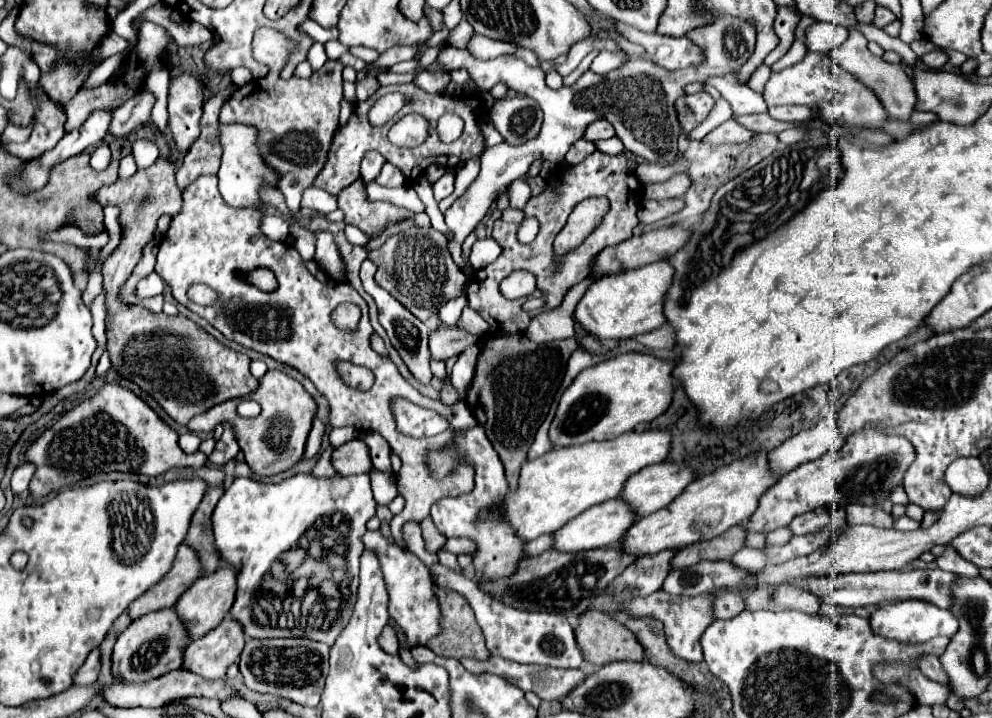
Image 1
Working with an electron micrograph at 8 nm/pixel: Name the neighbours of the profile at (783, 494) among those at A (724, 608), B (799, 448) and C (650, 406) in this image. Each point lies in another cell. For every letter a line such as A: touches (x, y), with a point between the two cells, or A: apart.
A: apart
B: touches (805, 462)
C: apart

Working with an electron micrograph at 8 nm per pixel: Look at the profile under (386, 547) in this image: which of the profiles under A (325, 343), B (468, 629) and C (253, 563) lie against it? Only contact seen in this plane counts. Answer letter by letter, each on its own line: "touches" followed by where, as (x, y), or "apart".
A: touches (395, 541)
B: touches (441, 612)
C: touches (361, 540)

